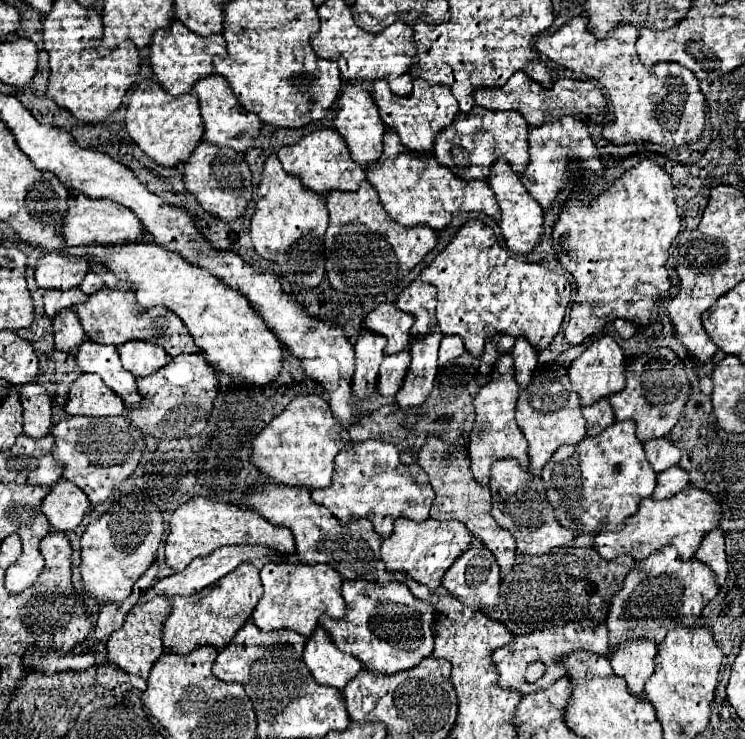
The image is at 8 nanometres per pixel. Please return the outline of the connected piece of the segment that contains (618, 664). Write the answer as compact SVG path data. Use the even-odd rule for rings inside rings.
M626 640L614 646L614 654L610 656L614 674L626 678L628 688L632 694L642 696L644 682L654 672L654 656L656 656L656 644L642 640Z

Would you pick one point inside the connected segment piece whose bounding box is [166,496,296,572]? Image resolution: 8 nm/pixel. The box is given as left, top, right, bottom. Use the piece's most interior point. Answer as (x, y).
(196, 528)

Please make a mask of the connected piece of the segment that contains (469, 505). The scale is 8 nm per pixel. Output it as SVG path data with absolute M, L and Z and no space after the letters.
M432 434L426 438L426 442L418 454L418 464L428 474L430 484L436 492L436 500L432 504L430 518L462 522L470 530L472 536L482 540L484 546L492 550L496 562L502 570L502 576L506 576L514 566L514 556L516 556L514 538L492 520L492 516L490 516L490 488L482 486L474 480L472 470L470 470L468 450L466 448L454 448L448 442L442 442L440 436Z

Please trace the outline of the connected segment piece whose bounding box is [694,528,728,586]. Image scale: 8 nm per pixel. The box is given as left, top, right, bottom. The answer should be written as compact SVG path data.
M722 528L710 530L710 534L706 534L706 538L702 540L702 544L694 556L696 556L696 560L708 564L714 570L714 574L718 578L718 586L722 586L726 580L726 570L728 570Z

